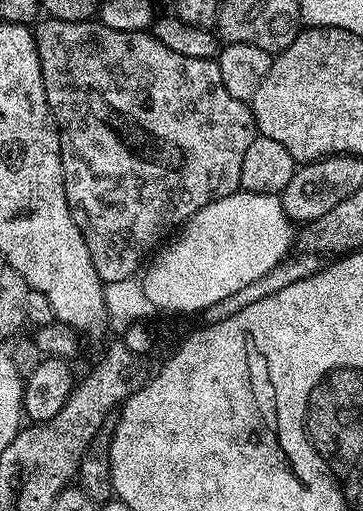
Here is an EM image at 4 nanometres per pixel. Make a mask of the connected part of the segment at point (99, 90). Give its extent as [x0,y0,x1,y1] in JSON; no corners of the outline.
[35,17,259,284]

